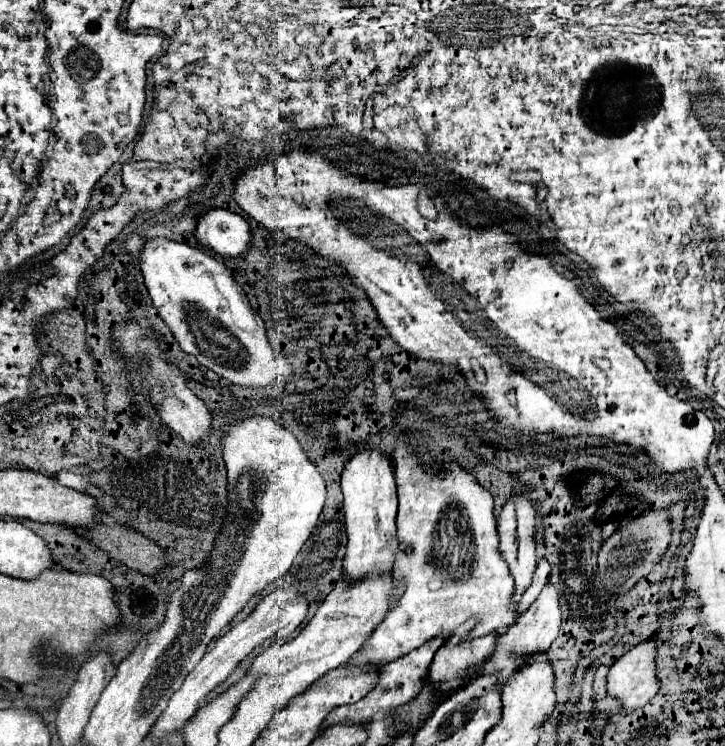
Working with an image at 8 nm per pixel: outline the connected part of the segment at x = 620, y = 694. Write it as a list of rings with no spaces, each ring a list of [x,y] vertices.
[[[647,640],[643,644],[637,644],[635,648],[631,648],[627,654],[623,654],[611,668],[609,668],[609,676],[607,676],[607,692],[611,696],[615,696],[621,704],[623,704],[623,712],[633,712],[643,708],[659,690],[659,678],[655,676],[657,664],[657,642],[655,640]]]

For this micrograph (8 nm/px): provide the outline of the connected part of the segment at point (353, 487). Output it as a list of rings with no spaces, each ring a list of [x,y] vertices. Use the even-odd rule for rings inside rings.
[[[363,450],[355,454],[343,468],[341,490],[345,496],[345,528],[347,528],[347,556],[343,560],[343,574],[361,580],[369,574],[371,568],[391,568],[397,554],[397,534],[395,534],[395,516],[397,516],[397,486],[393,464],[381,450]]]

